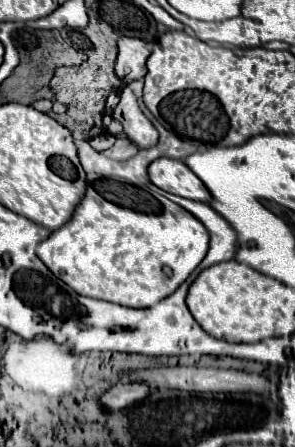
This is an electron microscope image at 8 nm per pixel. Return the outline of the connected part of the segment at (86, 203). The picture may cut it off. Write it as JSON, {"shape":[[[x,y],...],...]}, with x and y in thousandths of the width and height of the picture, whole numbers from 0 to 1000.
{"shape":[[[431,407],[417,456],[376,456],[308,416],[295,416],[295,430],[254,465],[241,492],[200,515],[173,519],[159,537],[125,546],[125,573],[186,617],[200,617],[275,662],[308,662],[437,689],[505,689],[532,680],[539,671],[593,653],[607,635],[627,631],[634,617],[695,577],[708,559],[708,523],[695,506],[661,492],[661,483],[647,483],[634,470],[620,470],[614,461],[600,461],[546,434],[532,434],[525,443],[512,421],[519,416],[464,421]]]}

